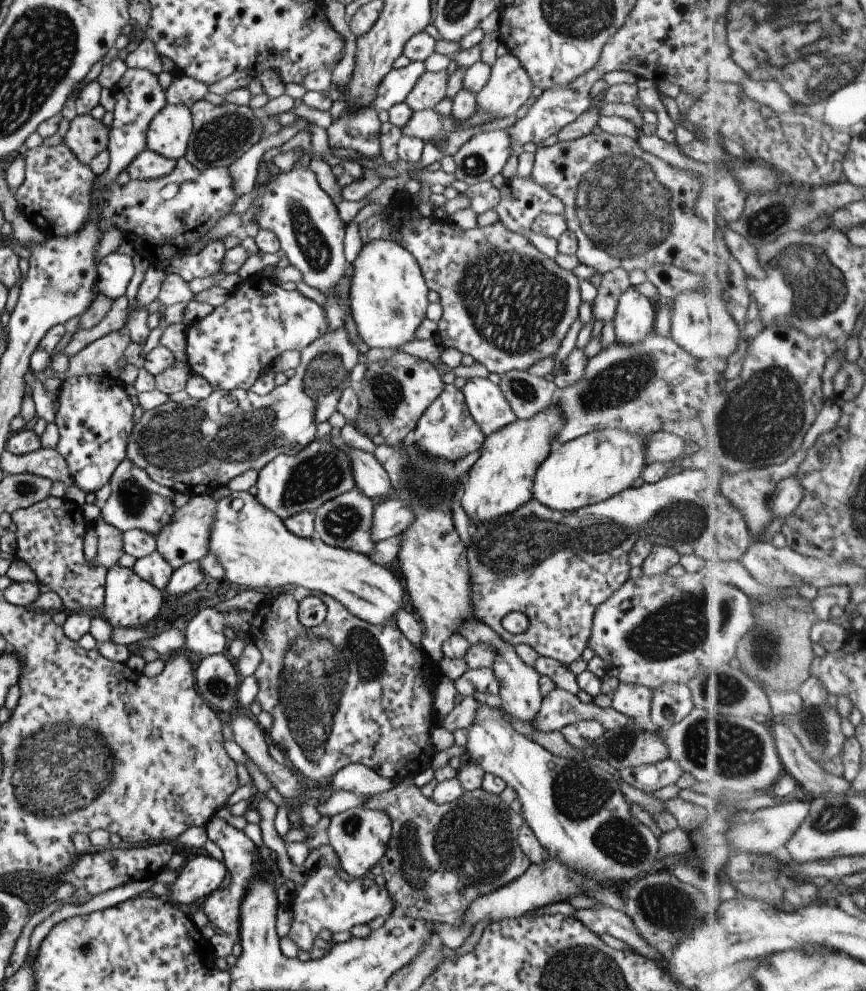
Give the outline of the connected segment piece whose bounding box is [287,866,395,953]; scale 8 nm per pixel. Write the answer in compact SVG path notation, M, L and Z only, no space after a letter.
M330 866L311 870L306 878L306 884L295 891L290 904L294 922L287 935L292 938L292 942L296 942L300 951L304 950L308 953L322 930L328 930L334 934L348 932L355 926L367 926L378 916L387 919L395 910L388 888L378 886L374 882L374 876L362 876L346 882L336 874L336 869Z

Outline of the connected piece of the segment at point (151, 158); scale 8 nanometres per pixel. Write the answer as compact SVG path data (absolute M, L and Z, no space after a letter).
M146 149L130 162L127 172L132 180L156 180L168 176L174 170L176 163L177 161L174 159L160 156L160 154Z

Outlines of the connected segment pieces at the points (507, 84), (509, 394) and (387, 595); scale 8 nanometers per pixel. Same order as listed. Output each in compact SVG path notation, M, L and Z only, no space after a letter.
M510 52L498 57L491 66L486 86L476 93L477 108L494 118L512 116L533 100L532 78Z
M528 371L504 373L499 387L510 410L520 420L528 420L550 408L559 391L551 377L538 377Z
M241 491L238 495L230 494L219 500L216 506L216 516L210 528L210 553L218 558L218 562L224 568L225 579L234 584L244 584L250 589L262 588L269 592L276 587L304 587L317 594L323 593L338 600L342 606L348 608L356 618L374 624L374 626L386 626L396 619L396 614L404 608L403 582L396 578L384 565L374 563L368 555L333 547L318 536L312 538L300 538L292 534L277 515L264 508L258 498L248 491Z

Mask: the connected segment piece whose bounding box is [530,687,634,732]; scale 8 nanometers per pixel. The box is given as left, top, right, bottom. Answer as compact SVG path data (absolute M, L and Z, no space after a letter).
M554 687L554 690L542 699L540 712L530 725L534 730L541 732L561 731L565 726L581 720L597 720L606 730L624 728L634 721L612 707L602 708L582 703L578 695L574 696L570 692Z

